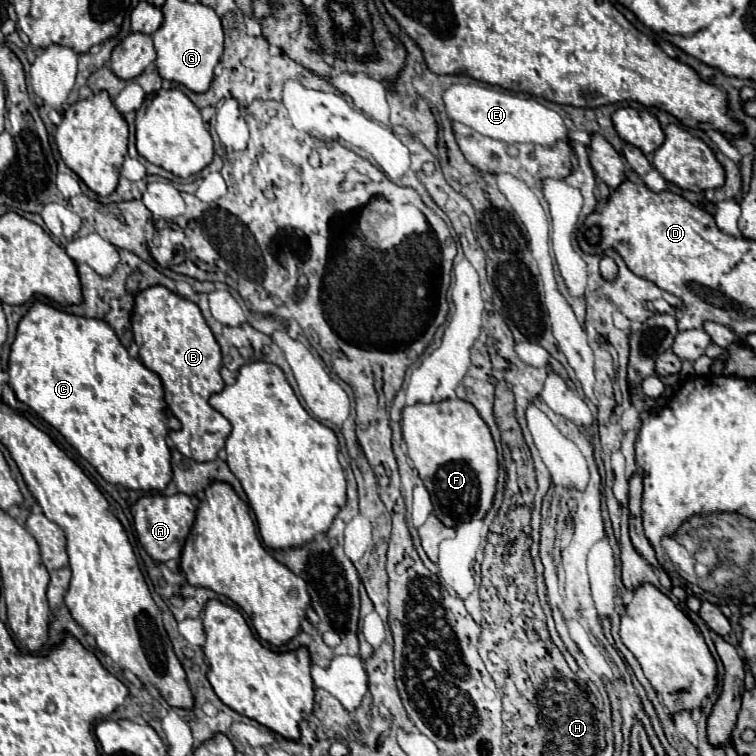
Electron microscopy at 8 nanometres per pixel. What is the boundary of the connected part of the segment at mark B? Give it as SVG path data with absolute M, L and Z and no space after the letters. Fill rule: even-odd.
M152 286L136 296L132 332L140 348L142 364L162 380L168 412L182 424L178 432L170 434L170 440L186 458L196 462L216 460L218 450L224 448L232 428L228 426L228 420L208 404L208 398L224 388L224 380L220 376L222 352L212 330L202 318L200 308L164 286Z

